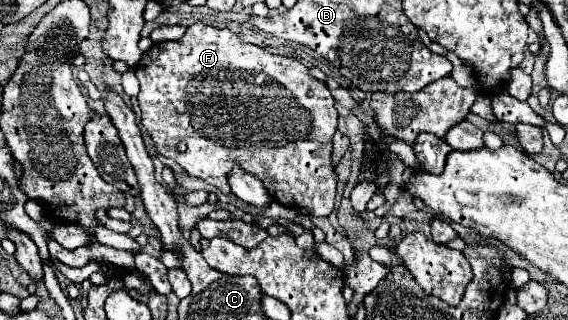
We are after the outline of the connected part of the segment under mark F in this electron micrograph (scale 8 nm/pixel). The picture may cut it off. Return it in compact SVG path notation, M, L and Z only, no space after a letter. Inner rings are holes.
M191 26L181 40L153 44L135 66L135 74L141 84L137 96L141 124L153 138L161 156L179 162L189 176L203 178L219 190L229 190L225 180L227 172L231 172L233 164L239 164L243 170L255 174L277 202L289 208L307 208L313 216L331 214L337 188L331 166L333 118L337 118L337 110L329 88L313 78L301 62L245 44L231 30ZM281 140L295 142L281 146ZM179 142L187 144L185 152L177 150Z

